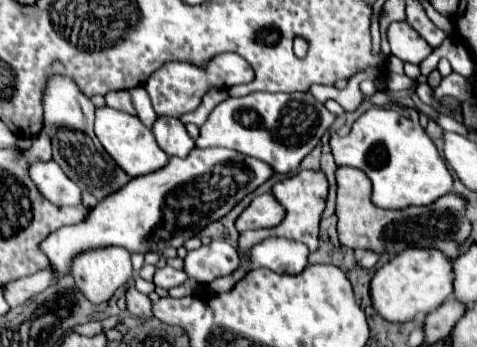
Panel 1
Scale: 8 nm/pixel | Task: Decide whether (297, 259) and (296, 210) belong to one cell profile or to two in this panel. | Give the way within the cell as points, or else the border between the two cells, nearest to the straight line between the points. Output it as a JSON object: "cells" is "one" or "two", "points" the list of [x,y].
{"cells":"two","points":[[241,255],[248,254],[255,245],[274,236],[300,241],[310,249],[310,252]]}

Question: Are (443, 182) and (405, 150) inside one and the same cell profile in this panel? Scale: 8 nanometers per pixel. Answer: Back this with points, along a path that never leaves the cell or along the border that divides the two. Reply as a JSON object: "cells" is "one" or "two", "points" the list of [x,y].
{"cells":"one","points":[[423,167]]}

